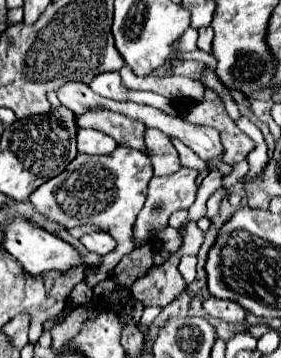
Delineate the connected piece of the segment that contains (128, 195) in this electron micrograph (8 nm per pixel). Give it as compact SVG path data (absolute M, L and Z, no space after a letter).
M117 146L115 152L103 156L77 154L75 160L63 170L63 174L47 180L31 194L29 200L41 216L65 228L93 224L103 232L107 232L117 242L117 246L109 254L101 256L101 264L91 266L85 272L87 286L95 288L103 278L107 278L107 274L115 268L115 264L133 250L131 226L135 222L135 216L145 204L147 182L151 180L151 176L153 166L145 152Z

